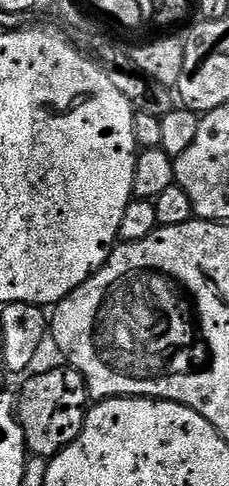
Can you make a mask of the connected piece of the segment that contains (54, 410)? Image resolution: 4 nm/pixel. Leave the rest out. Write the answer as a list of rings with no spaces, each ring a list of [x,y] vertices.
[[[50,368],[39,376],[31,375],[22,393],[16,396],[18,421],[24,430],[27,449],[35,456],[52,458],[68,447],[80,434],[88,411],[88,393],[84,378],[75,368]]]

